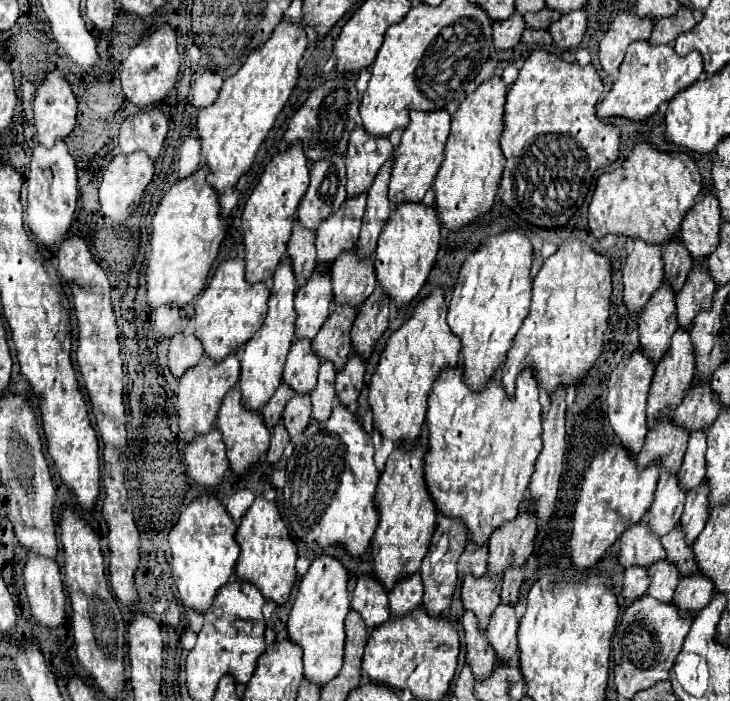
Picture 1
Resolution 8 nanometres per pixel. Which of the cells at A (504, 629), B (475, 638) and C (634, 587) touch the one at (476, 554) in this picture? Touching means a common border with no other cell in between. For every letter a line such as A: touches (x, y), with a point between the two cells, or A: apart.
A: apart
B: apart
C: apart

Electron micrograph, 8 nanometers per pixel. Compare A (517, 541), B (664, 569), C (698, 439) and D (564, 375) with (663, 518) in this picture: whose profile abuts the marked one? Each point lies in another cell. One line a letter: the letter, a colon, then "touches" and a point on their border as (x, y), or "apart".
A: apart
B: apart
C: touches (680, 484)
D: apart

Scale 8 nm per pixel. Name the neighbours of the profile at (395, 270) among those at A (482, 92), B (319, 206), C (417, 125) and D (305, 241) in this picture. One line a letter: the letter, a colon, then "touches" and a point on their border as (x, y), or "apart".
A: touches (437, 217)
B: apart
C: touches (406, 201)
D: apart

